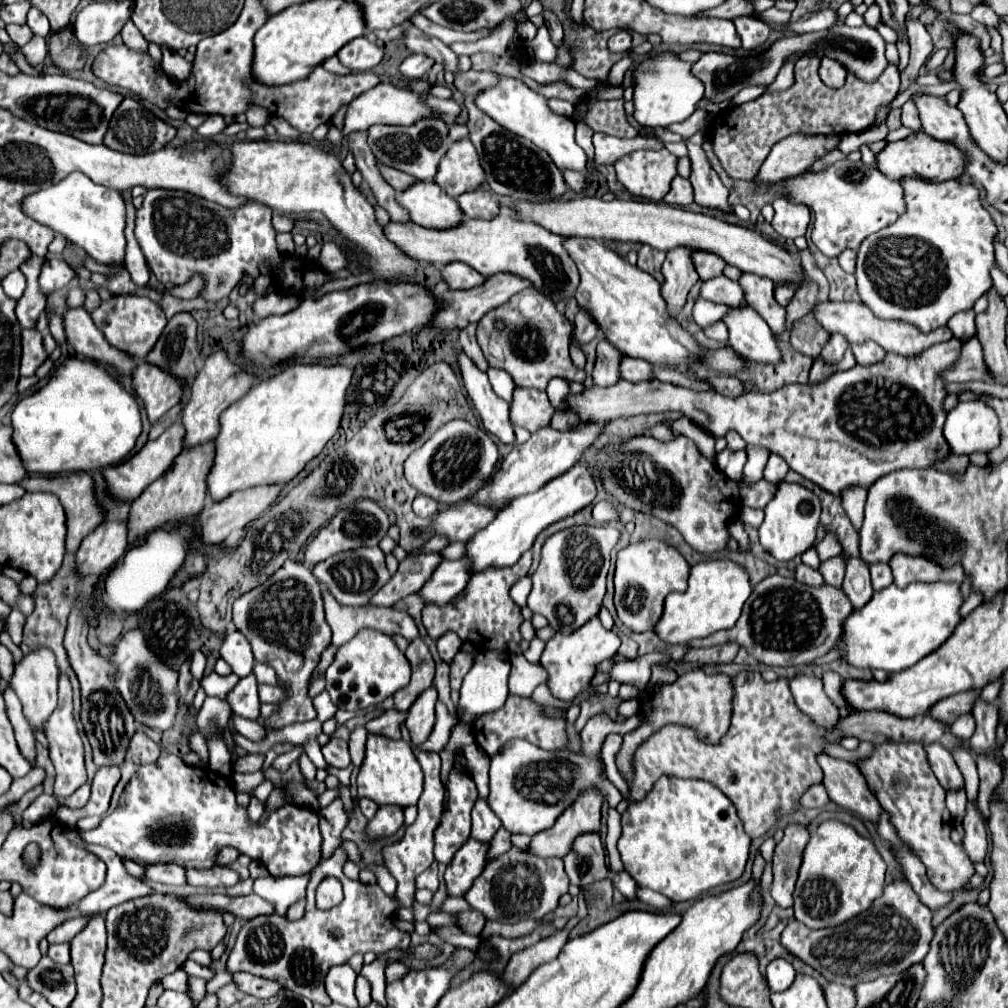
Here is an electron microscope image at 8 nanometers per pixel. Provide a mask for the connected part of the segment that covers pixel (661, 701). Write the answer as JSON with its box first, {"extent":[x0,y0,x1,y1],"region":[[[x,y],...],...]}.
{"extent":[616,670,732,780],"region":[[[692,670],[682,674],[674,684],[664,686],[660,691],[654,692],[647,697],[640,706],[640,714],[645,722],[634,732],[624,734],[624,744],[616,756],[618,772],[628,780],[632,772],[632,754],[636,748],[652,736],[652,732],[664,727],[664,724],[684,724],[698,732],[698,736],[706,742],[718,742],[724,732],[728,732],[730,716],[732,716],[732,678],[724,674],[704,674],[702,670]]]}

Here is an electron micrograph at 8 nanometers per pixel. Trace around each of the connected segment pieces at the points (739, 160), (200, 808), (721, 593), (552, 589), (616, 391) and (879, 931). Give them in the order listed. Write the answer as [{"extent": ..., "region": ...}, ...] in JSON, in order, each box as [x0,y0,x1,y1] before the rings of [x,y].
[{"extent":[708,56,900,180],"region":[[[800,56],[794,68],[794,84],[788,90],[766,92],[752,102],[722,110],[712,118],[708,138],[712,140],[714,154],[718,156],[722,168],[732,178],[750,180],[768,156],[770,148],[794,132],[812,132],[812,126],[824,126],[824,134],[868,130],[874,122],[876,110],[882,104],[892,102],[900,90],[900,74],[894,64],[888,64],[888,68],[880,74],[880,80],[874,84],[854,80],[856,76],[850,72],[842,88],[828,88],[818,76],[818,66],[818,56]]]},{"extent":[82,754,322,876],"region":[[[162,754],[154,764],[146,764],[144,768],[140,768],[140,770],[136,772],[136,776],[132,776],[132,780],[126,784],[126,788],[124,788],[124,792],[122,792],[122,796],[120,796],[118,808],[116,808],[110,816],[104,816],[98,828],[88,830],[88,832],[84,832],[82,836],[84,836],[84,840],[86,840],[88,844],[98,844],[98,846],[110,848],[110,850],[114,850],[118,856],[122,856],[124,860],[134,860],[134,862],[138,862],[138,864],[182,864],[182,866],[190,866],[190,864],[192,864],[192,868],[212,868],[212,866],[216,864],[216,854],[220,852],[220,848],[224,848],[224,846],[234,846],[240,854],[246,854],[246,856],[250,856],[252,860],[264,864],[266,870],[268,870],[272,876],[302,876],[302,874],[308,874],[308,872],[320,862],[320,858],[322,858],[322,834],[320,834],[320,828],[318,828],[318,814],[316,814],[316,812],[306,810],[306,808],[300,808],[300,806],[286,804],[286,806],[278,808],[276,812],[272,812],[264,824],[260,824],[260,822],[250,824],[250,822],[248,822],[246,808],[242,808],[242,806],[236,804],[234,788],[230,786],[230,782],[228,782],[224,776],[218,776],[218,774],[208,772],[208,770],[204,772],[204,770],[200,770],[200,768],[186,766],[186,764],[182,762],[182,758],[178,758],[178,756],[174,756],[174,754]]]},{"extent":[656,560,752,644],"region":[[[706,560],[690,568],[688,590],[678,594],[672,592],[666,596],[664,614],[656,626],[656,632],[662,640],[670,644],[688,642],[690,638],[706,638],[718,630],[728,630],[740,618],[742,606],[752,594],[750,576],[744,566],[732,560]]]},{"extent":[528,526,620,632],"region":[[[614,526],[600,528],[566,528],[542,548],[542,560],[532,576],[532,592],[528,596],[528,608],[534,614],[548,618],[556,632],[574,632],[590,618],[598,616],[602,598],[606,592],[606,574],[610,568],[610,552],[620,540],[620,530]]]},{"extent":[564,338,962,494],"region":[[[952,338],[944,344],[936,344],[922,352],[918,358],[904,358],[896,354],[886,354],[882,362],[872,366],[854,366],[846,372],[836,372],[820,384],[790,384],[772,394],[760,390],[750,390],[740,398],[720,396],[716,392],[696,392],[680,388],[668,382],[644,380],[626,382],[620,380],[610,388],[590,388],[582,394],[570,394],[564,400],[566,408],[572,408],[582,422],[588,420],[614,420],[630,418],[638,414],[658,414],[658,412],[680,412],[692,424],[700,426],[712,438],[724,438],[726,432],[736,430],[746,444],[762,446],[778,456],[782,456],[788,466],[802,474],[806,480],[818,484],[830,494],[840,494],[846,486],[872,486],[880,476],[902,468],[930,468],[936,460],[948,456],[948,444],[942,436],[942,426],[947,413],[942,410],[946,396],[940,372],[948,370],[960,356],[962,342]]]},{"extent":[780,878,932,988],"region":[[[896,878],[886,884],[884,894],[856,918],[822,930],[810,930],[794,920],[784,928],[780,942],[802,962],[818,970],[828,982],[854,988],[858,982],[900,974],[912,964],[920,964],[930,950],[932,936],[932,912],[920,902],[908,880]]]}]

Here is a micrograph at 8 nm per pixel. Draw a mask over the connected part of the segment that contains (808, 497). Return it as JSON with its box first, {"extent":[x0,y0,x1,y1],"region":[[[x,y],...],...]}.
{"extent":[760,482,820,560],"region":[[[780,482],[776,496],[766,506],[766,518],[760,530],[760,544],[766,552],[770,552],[776,560],[792,560],[802,556],[808,548],[812,548],[816,540],[816,528],[820,522],[820,500],[814,492],[800,484]]]}

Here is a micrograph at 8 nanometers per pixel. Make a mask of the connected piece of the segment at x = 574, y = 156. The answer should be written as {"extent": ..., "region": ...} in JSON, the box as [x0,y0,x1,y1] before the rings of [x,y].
{"extent":[476,76,588,172],"region":[[[500,76],[494,86],[482,90],[476,96],[476,106],[484,114],[492,116],[492,120],[502,124],[506,130],[510,130],[522,138],[528,138],[538,148],[546,150],[560,170],[570,168],[570,170],[586,172],[588,162],[586,162],[584,150],[574,140],[574,122],[568,116],[558,116],[558,114],[550,112],[546,98],[540,96],[536,90],[532,90],[522,80],[516,80],[510,76]]]}

